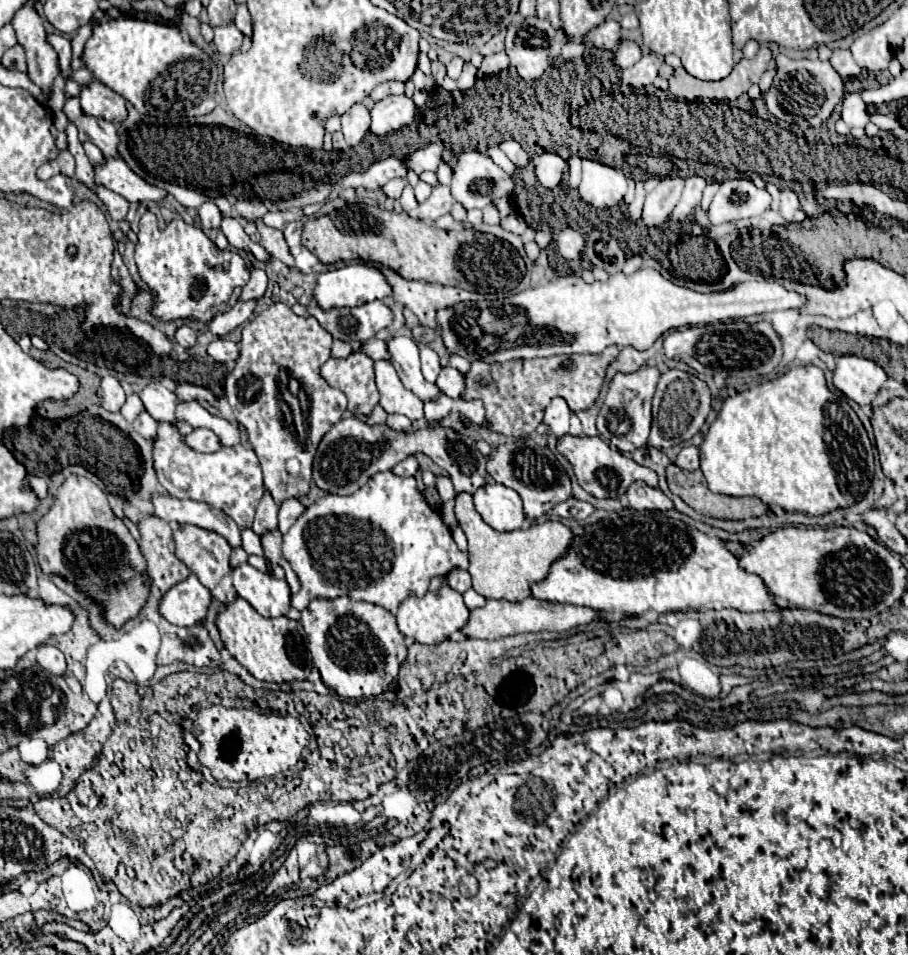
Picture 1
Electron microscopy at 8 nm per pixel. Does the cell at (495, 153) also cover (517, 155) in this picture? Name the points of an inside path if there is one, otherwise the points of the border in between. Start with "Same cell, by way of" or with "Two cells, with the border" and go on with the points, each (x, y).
Two cells, with the border (498, 145), (500, 147), (500, 150), (502, 150), (502, 152), (504, 152), (504, 154), (506, 154), (506, 156), (508, 156), (508, 158), (517, 167)

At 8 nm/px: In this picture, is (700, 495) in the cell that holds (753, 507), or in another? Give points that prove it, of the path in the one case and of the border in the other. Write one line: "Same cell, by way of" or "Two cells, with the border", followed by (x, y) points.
Same cell, by way of (726, 501)

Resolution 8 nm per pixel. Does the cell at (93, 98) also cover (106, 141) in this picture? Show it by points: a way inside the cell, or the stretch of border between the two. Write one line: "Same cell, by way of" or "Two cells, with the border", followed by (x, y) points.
Two cells, with the border (79, 96), (79, 99), (82, 101), (84, 112), (86, 112), (86, 114), (89, 114), (91, 117), (102, 117), (105, 118), (107, 121), (115, 123)

